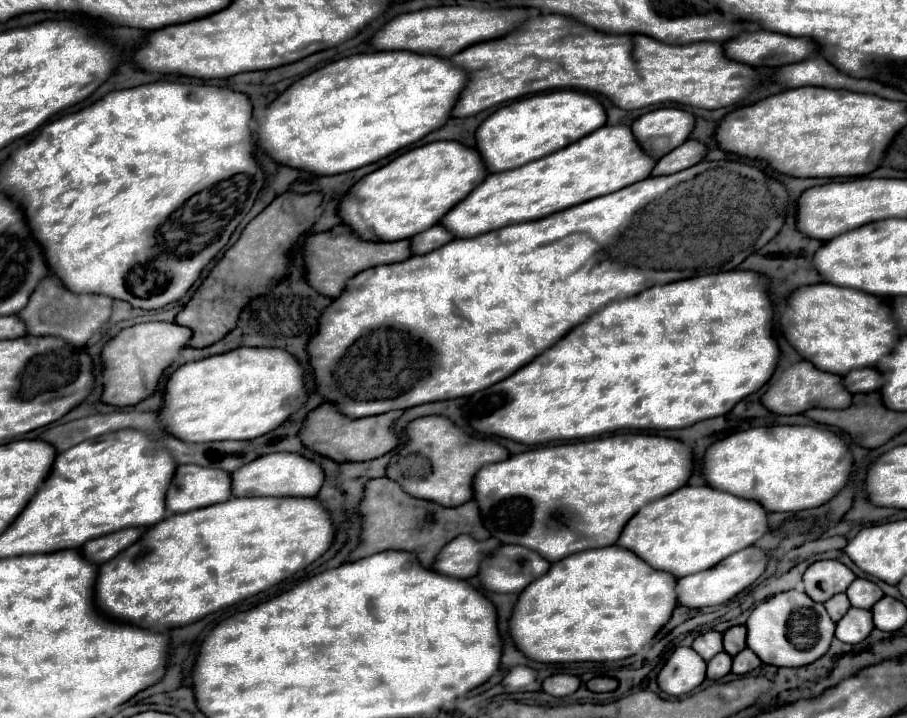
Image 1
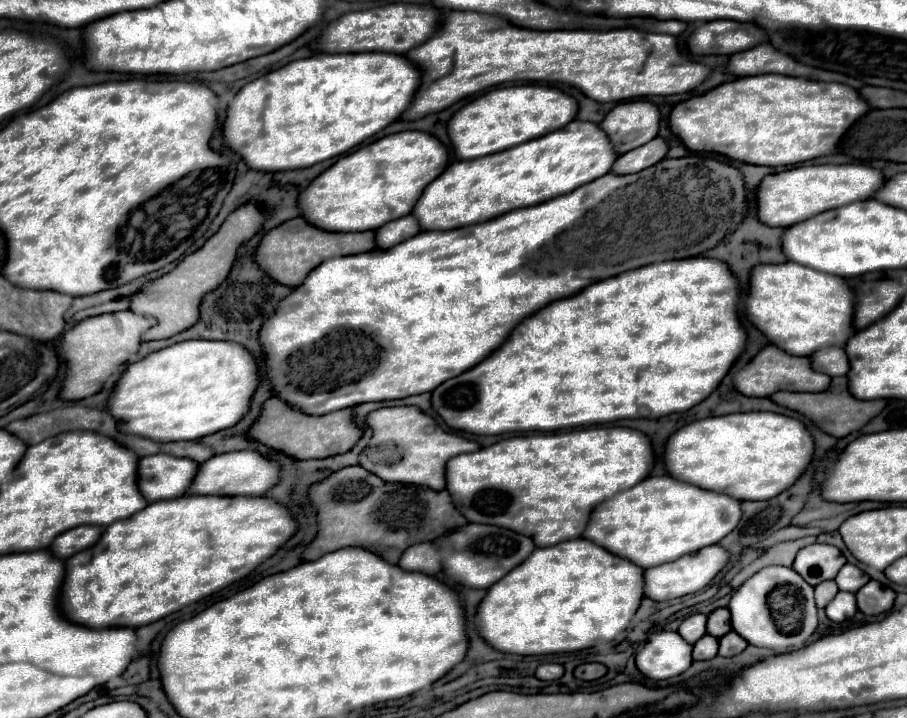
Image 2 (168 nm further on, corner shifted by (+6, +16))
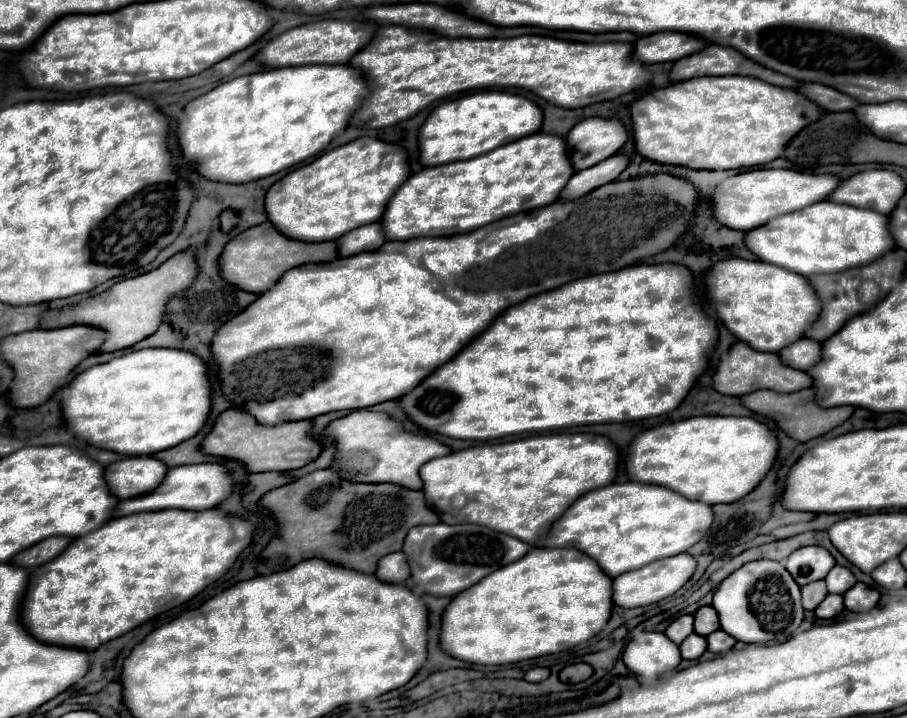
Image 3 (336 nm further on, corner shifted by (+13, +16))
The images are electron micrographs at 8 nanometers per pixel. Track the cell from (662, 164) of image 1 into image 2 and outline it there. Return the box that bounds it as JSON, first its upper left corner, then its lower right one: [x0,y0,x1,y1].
[612,138,668,174]

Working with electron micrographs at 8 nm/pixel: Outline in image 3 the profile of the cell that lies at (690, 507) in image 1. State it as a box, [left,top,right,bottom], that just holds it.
[535,482,713,578]

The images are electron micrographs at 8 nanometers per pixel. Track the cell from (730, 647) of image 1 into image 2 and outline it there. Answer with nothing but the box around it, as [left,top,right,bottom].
[708,608,732,638]

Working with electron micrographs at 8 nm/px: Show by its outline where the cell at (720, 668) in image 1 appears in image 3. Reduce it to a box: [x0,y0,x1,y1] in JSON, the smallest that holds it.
[681,634,707,660]

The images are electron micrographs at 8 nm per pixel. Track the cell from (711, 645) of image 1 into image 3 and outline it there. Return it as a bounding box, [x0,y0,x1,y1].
[665,614,693,644]

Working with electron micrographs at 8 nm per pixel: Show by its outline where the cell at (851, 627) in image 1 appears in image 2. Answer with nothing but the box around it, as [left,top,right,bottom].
[826,592,858,622]

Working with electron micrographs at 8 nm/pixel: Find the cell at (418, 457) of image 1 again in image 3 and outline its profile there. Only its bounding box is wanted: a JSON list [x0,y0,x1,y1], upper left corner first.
[323,410,451,490]

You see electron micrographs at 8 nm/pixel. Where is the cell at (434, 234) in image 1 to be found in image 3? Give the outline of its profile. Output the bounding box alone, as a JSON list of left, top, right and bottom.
[337,222,385,258]

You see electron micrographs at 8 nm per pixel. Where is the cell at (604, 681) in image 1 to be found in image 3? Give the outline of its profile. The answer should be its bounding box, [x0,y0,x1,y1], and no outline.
[559,664,593,684]

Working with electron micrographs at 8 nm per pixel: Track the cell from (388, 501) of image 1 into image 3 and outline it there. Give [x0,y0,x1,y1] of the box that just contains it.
[259,468,439,574]

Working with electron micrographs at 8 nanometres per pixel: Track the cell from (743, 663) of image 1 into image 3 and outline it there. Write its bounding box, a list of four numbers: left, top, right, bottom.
[707,630,735,654]

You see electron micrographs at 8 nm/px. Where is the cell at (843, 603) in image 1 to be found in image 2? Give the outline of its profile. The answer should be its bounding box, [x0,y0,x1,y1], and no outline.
[814,580,838,608]

